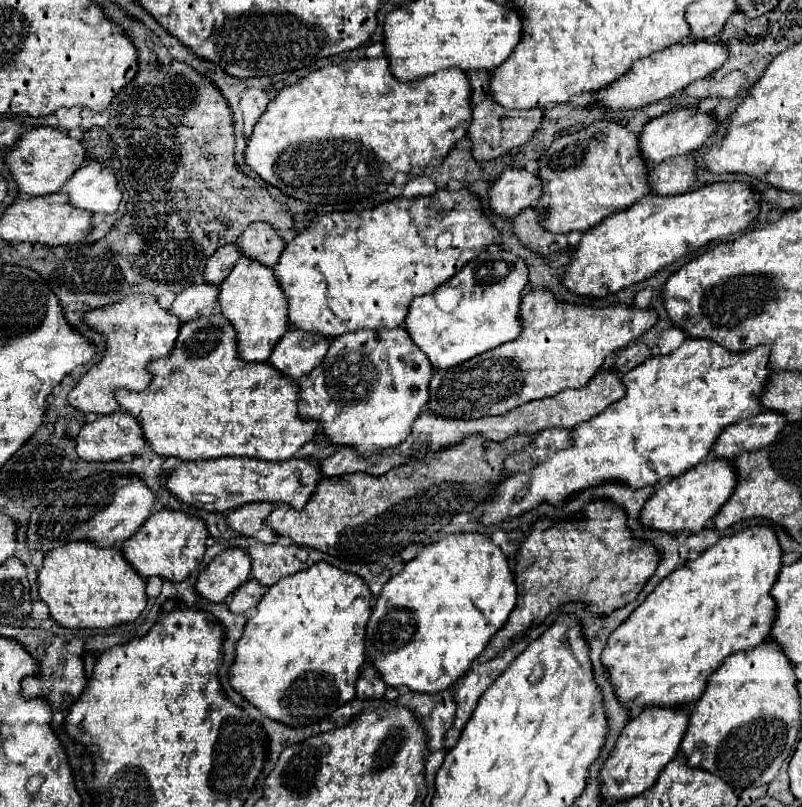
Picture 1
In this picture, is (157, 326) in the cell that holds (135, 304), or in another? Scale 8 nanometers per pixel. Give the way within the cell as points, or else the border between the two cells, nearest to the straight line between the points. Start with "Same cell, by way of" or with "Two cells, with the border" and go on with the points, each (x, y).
Same cell, by way of (150, 328)

